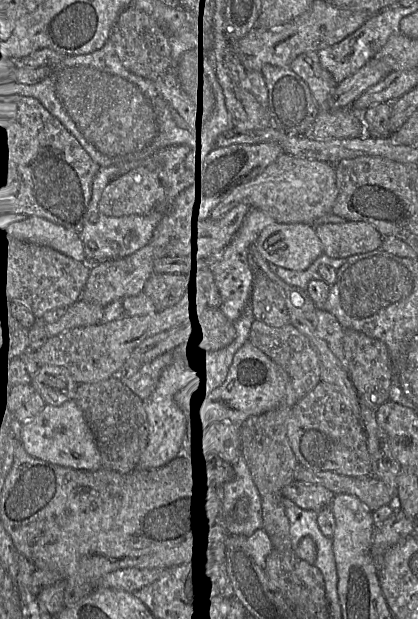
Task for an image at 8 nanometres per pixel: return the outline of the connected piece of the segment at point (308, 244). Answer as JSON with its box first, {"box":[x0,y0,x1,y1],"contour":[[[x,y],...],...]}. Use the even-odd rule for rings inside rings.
{"box":[255,223,324,271],"contour":[[[301,223],[266,227],[255,248],[269,265],[292,271],[306,270],[324,254],[314,226]]]}

